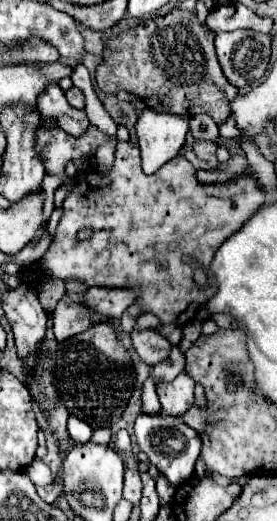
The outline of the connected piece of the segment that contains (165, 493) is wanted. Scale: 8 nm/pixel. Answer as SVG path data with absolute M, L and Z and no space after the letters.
M161 472L157 474L155 482L157 482L157 492L159 492L159 502L161 502L161 504L169 504L171 498L173 498L173 494L175 494L175 488L171 488L171 486L167 484L167 480L163 480L163 474L161 474Z

